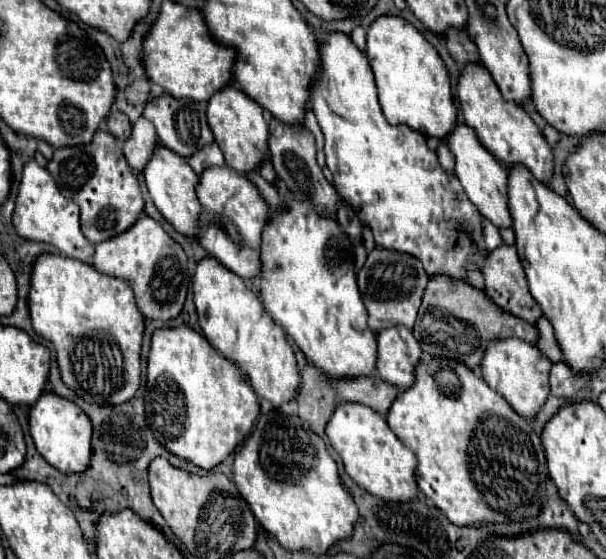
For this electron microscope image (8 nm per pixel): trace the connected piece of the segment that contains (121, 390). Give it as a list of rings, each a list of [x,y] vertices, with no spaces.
[[[41,254],[33,264],[31,290],[29,290],[29,312],[33,330],[49,340],[57,352],[57,364],[63,382],[85,402],[99,406],[115,406],[131,400],[139,390],[139,360],[141,340],[145,330],[145,318],[135,304],[133,290],[127,282],[97,272],[91,264],[75,258]]]

